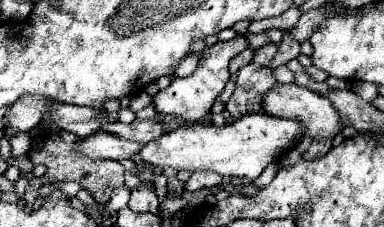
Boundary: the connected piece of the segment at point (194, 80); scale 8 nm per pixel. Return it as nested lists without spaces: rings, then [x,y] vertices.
[[[235,35],[229,41],[217,41],[215,45],[207,47],[203,53],[199,53],[197,69],[189,77],[175,77],[167,89],[153,95],[155,111],[181,117],[187,123],[203,121],[205,115],[209,115],[215,99],[221,95],[225,83],[229,81],[229,61],[233,59],[233,55],[237,55],[245,49],[247,49],[247,39],[243,35]]]

